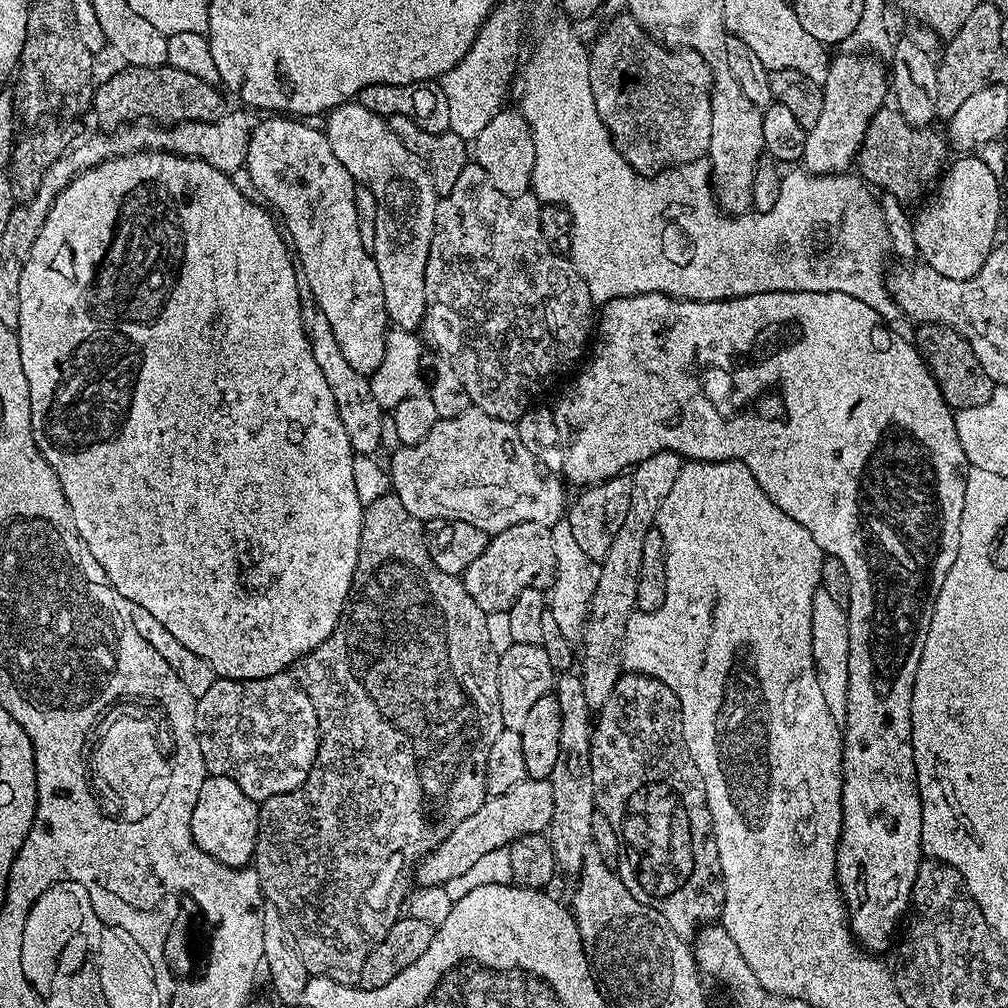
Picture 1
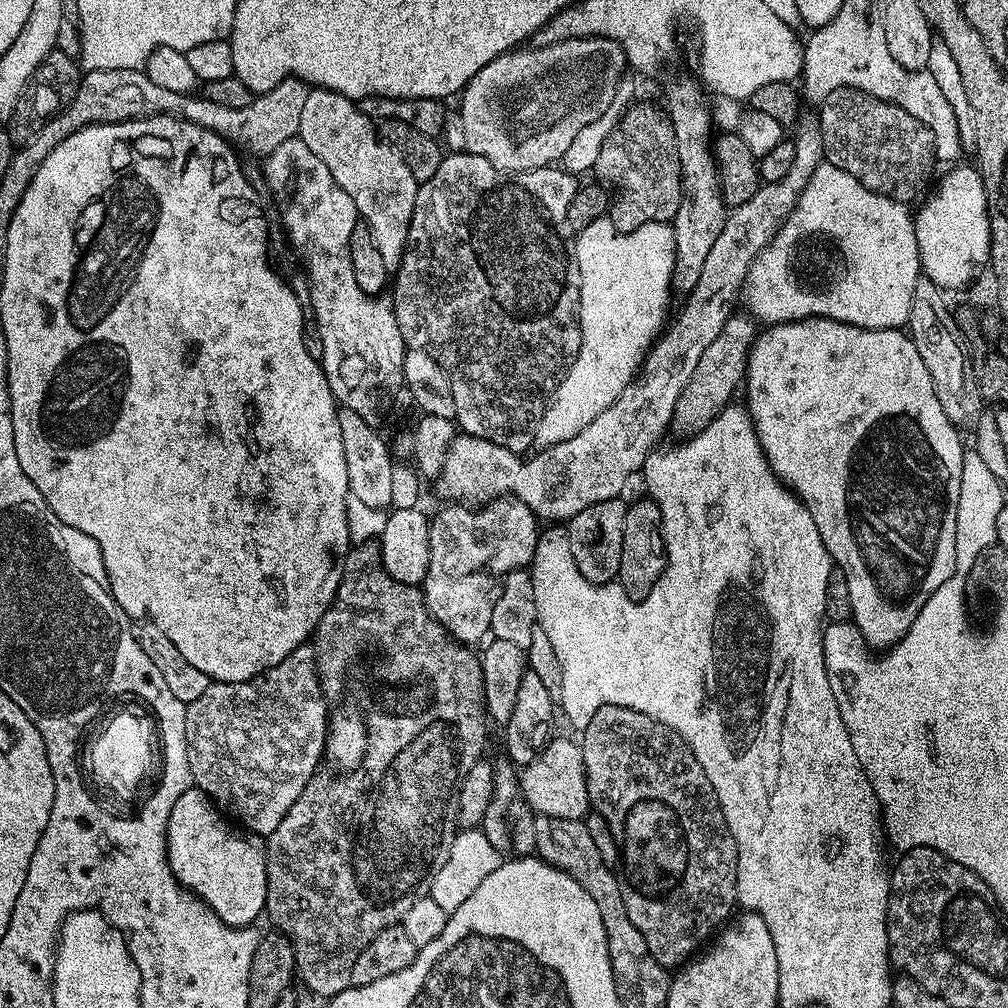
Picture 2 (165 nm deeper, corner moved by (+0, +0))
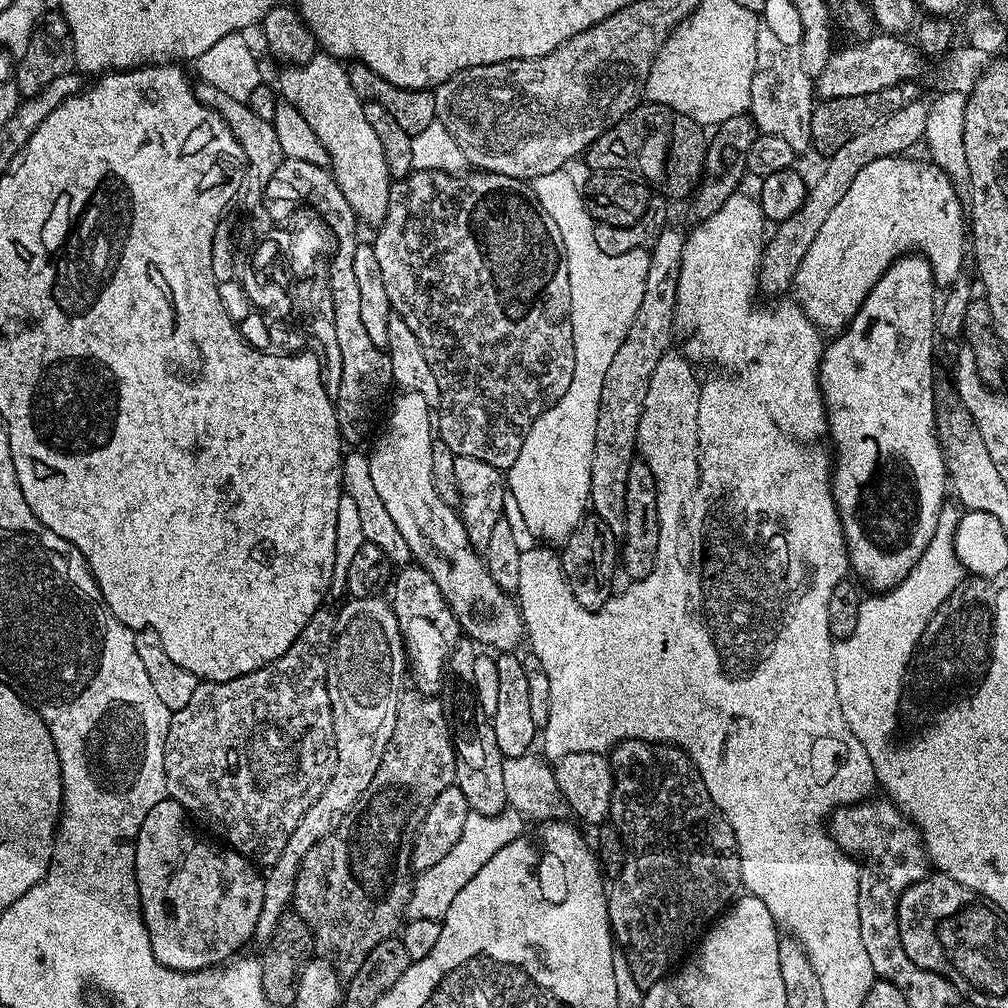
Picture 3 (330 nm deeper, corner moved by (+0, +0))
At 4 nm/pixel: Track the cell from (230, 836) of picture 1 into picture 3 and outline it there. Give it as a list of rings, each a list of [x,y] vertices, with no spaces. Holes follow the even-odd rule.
[[[171,798],[158,802],[158,806],[146,814],[136,843],[143,851],[145,848],[152,852],[156,848],[156,856],[164,864],[158,865],[156,872],[137,871],[136,881],[142,918],[150,936],[154,958],[158,958],[162,966],[179,972],[200,972],[203,968],[223,965],[239,953],[236,951],[248,939],[251,941],[255,937],[258,913],[262,910],[264,878],[261,869],[252,861],[223,843],[211,844],[196,836],[195,830],[188,828],[188,823],[190,820],[184,807]]]

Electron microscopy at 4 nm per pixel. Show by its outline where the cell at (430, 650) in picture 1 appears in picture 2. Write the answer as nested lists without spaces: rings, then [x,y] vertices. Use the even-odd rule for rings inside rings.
[[[369,542],[349,547],[347,556],[344,557],[344,569],[340,575],[340,585],[332,604],[322,614],[316,631],[311,637],[310,643],[316,649],[316,669],[320,675],[320,684],[324,688],[324,695],[333,698],[344,688],[360,651],[367,644],[377,644],[384,648],[384,661],[380,664],[380,685],[372,696],[372,705],[366,708],[366,723],[370,729],[368,733],[368,749],[362,758],[362,762],[351,772],[341,775],[338,780],[324,781],[320,774],[312,777],[312,781],[302,790],[298,802],[286,810],[286,818],[278,822],[278,830],[274,830],[266,838],[266,902],[264,912],[272,919],[271,927],[280,932],[294,946],[296,955],[296,971],[298,980],[305,984],[312,996],[316,998],[331,998],[347,988],[353,987],[352,975],[354,974],[354,962],[358,962],[358,954],[382,934],[390,926],[400,924],[403,921],[406,910],[414,906],[418,898],[428,895],[430,886],[434,882],[434,874],[442,870],[450,854],[450,846],[454,842],[458,831],[458,794],[460,783],[466,778],[470,766],[474,766],[481,759],[484,748],[484,724],[486,725],[486,713],[484,710],[484,683],[482,682],[482,666],[480,657],[469,645],[461,644],[459,640],[452,639],[448,631],[428,613],[428,607],[424,601],[424,593],[417,585],[403,584],[385,570],[380,557],[379,543]]]

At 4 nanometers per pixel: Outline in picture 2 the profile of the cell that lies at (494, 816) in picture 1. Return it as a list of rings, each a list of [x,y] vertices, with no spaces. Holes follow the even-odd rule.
[[[559,736],[549,740],[538,758],[523,765],[519,773],[520,788],[524,792],[524,800],[532,807],[533,812],[541,816],[583,821],[590,811],[590,805],[582,750],[575,739],[572,741]]]

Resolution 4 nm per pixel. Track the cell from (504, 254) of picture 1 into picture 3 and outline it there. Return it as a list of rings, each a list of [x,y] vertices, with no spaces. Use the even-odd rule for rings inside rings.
[[[414,170],[405,180],[393,183],[386,218],[375,232],[376,240],[374,239],[372,249],[374,254],[378,254],[386,298],[390,298],[393,313],[400,316],[402,322],[410,326],[414,338],[418,338],[418,346],[422,346],[422,354],[426,354],[430,374],[434,374],[434,379],[438,381],[440,407],[435,413],[434,424],[438,429],[439,439],[450,446],[457,457],[478,458],[478,462],[492,464],[501,470],[514,466],[514,458],[518,458],[522,451],[522,442],[526,442],[530,426],[534,426],[537,418],[560,397],[572,377],[574,334],[570,326],[568,254],[564,251],[564,237],[559,234],[555,220],[540,208],[531,187],[518,178],[479,170],[472,170],[467,174]]]

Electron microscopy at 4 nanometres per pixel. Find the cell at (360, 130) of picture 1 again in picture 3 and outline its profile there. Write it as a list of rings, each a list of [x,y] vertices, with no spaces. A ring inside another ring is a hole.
[[[317,54],[305,64],[299,67],[288,66],[283,71],[280,84],[278,83],[279,95],[292,103],[299,114],[306,118],[307,125],[314,130],[318,141],[326,148],[332,177],[336,179],[336,185],[342,190],[346,202],[350,202],[357,221],[364,223],[365,220],[366,223],[372,224],[371,226],[379,226],[386,218],[386,212],[390,206],[390,190],[394,181],[388,173],[386,158],[382,158],[382,144],[378,142],[378,134],[374,134],[370,122],[366,122],[365,103],[350,87],[347,67],[335,56]]]

